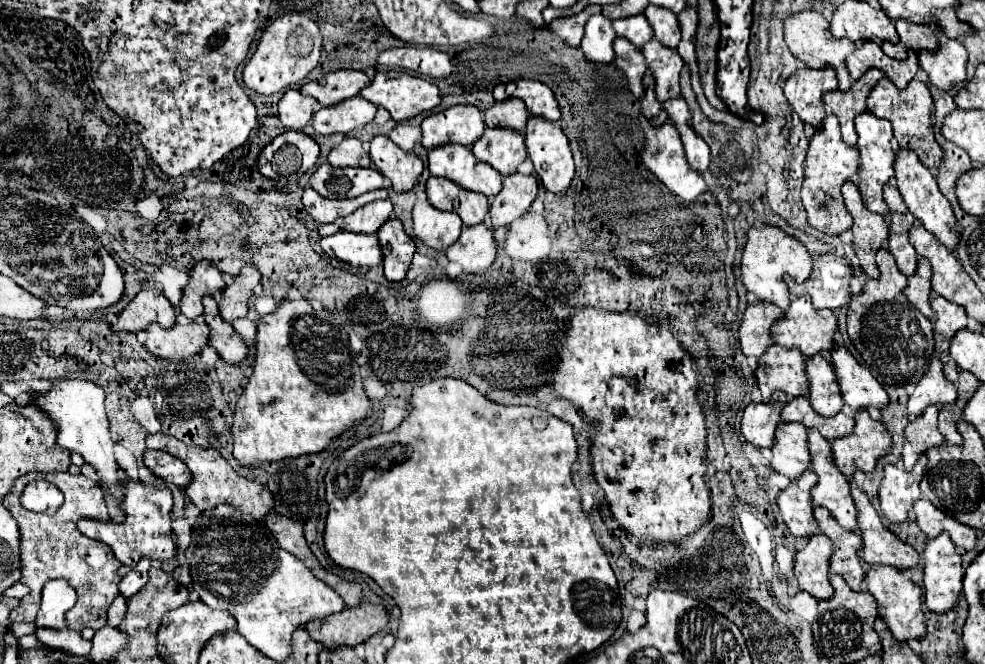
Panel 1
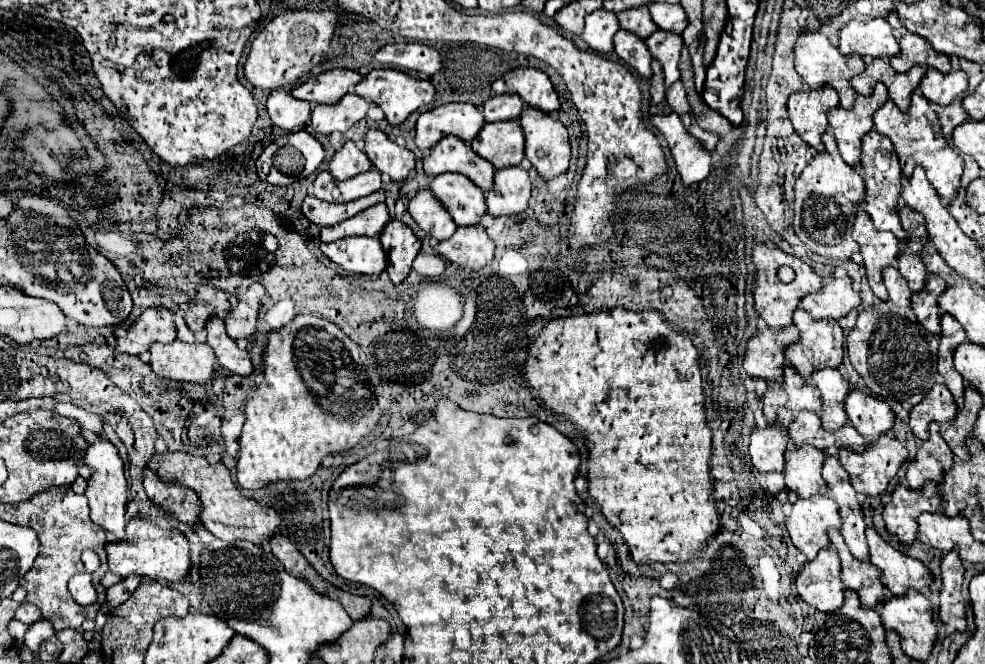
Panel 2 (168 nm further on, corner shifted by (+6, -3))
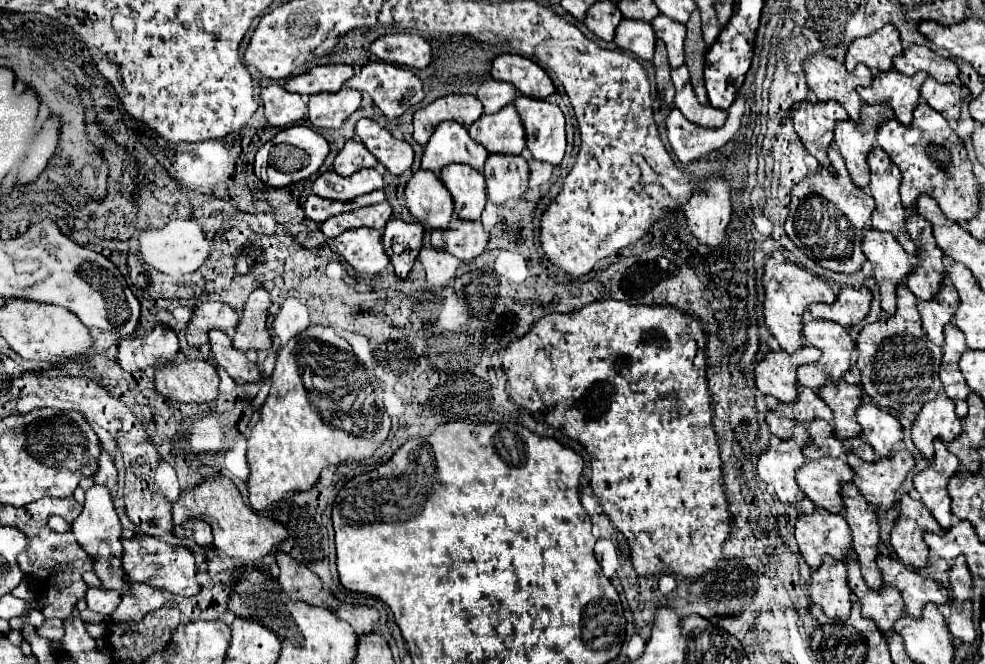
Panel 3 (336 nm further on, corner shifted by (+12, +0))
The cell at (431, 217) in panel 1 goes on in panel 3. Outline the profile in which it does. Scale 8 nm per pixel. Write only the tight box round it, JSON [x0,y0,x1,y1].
[406,170,454,228]

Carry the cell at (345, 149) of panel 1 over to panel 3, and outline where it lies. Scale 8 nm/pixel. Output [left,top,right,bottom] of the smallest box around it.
[334,140,378,176]

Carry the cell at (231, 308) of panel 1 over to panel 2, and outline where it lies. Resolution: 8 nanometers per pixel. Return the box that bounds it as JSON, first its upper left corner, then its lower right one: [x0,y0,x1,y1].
[224,283,266,339]

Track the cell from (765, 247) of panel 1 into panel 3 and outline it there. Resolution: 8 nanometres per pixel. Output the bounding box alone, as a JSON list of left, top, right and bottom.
[764,258,836,352]

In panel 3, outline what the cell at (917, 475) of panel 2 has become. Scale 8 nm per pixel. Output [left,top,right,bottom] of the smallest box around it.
[914,440,960,530]

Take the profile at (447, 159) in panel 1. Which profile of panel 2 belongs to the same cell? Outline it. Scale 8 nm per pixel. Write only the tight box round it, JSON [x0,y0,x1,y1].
[424,135,494,191]

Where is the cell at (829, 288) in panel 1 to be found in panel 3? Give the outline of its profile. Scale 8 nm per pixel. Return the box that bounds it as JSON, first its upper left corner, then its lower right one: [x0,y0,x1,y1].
[810,288,872,328]

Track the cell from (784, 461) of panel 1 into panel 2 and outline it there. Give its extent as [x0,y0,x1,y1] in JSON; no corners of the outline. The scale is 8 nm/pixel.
[786,443,826,497]

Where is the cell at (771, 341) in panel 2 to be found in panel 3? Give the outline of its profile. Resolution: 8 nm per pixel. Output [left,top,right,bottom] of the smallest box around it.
[756,346,822,402]

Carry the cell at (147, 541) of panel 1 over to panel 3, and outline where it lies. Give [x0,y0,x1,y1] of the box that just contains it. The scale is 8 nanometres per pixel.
[122,536,200,596]

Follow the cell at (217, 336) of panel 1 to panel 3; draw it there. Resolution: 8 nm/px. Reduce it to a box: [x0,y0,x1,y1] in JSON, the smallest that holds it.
[210,330,260,382]

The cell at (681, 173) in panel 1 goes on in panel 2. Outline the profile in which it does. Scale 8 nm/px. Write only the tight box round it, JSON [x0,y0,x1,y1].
[648,115,710,187]

